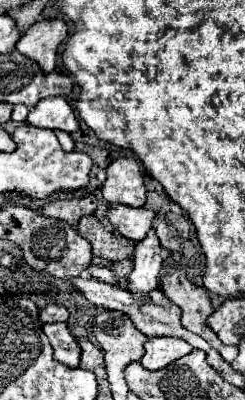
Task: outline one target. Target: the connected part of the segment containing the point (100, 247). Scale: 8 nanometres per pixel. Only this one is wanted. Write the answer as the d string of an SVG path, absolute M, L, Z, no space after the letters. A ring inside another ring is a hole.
M94 213L84 215L78 221L76 231L90 241L92 255L104 259L104 263L120 263L124 259L132 259L136 241L130 241L116 231L106 229Z

